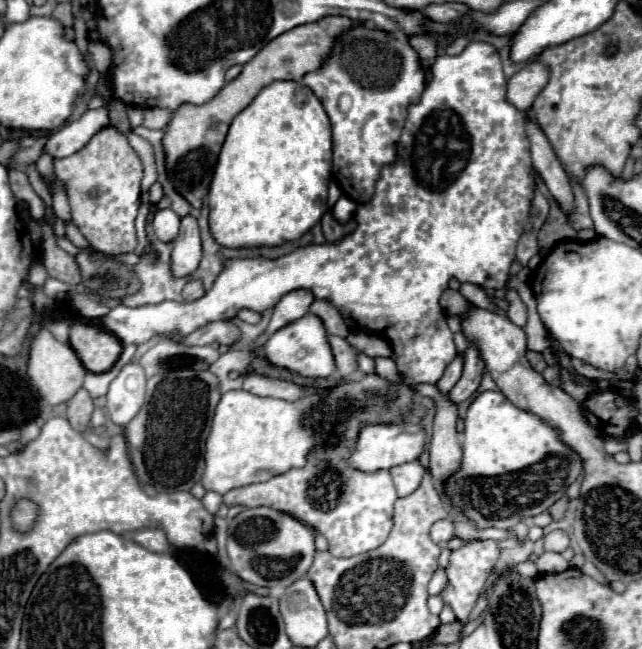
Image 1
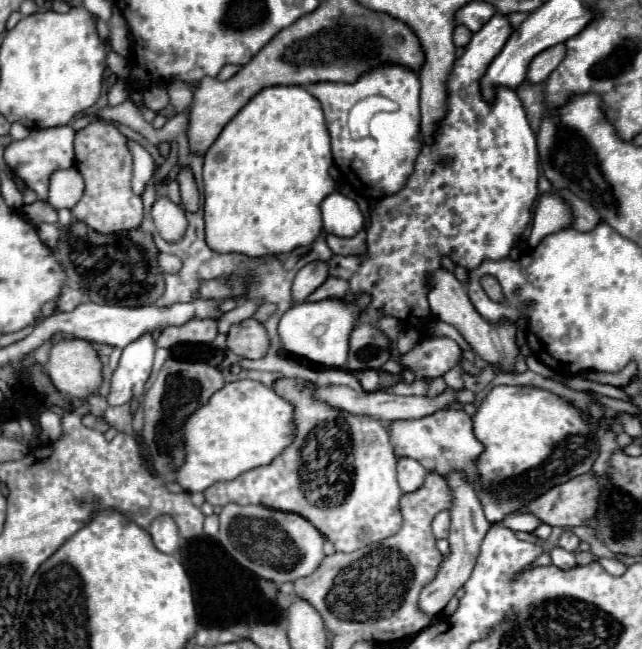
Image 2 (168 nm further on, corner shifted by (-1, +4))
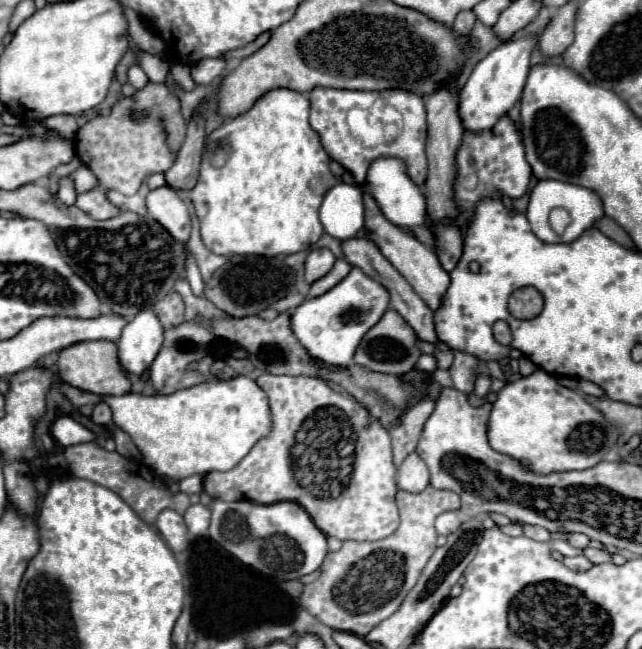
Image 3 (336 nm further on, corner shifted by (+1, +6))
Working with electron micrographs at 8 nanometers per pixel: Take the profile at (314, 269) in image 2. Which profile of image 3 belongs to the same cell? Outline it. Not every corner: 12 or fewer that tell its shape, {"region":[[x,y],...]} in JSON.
{"region":[[327,248],[307,254],[305,282],[323,278],[335,264]]}

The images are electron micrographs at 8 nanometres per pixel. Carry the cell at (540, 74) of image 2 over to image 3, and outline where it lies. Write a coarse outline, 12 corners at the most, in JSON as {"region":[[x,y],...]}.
{"region":[[565,4],[539,38],[545,58],[573,42],[577,4]]}

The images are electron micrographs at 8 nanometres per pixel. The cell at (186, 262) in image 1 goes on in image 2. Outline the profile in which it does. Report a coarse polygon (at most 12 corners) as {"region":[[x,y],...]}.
{"region":[[189,166],[177,174],[181,204],[187,212],[199,208],[199,190]]}

